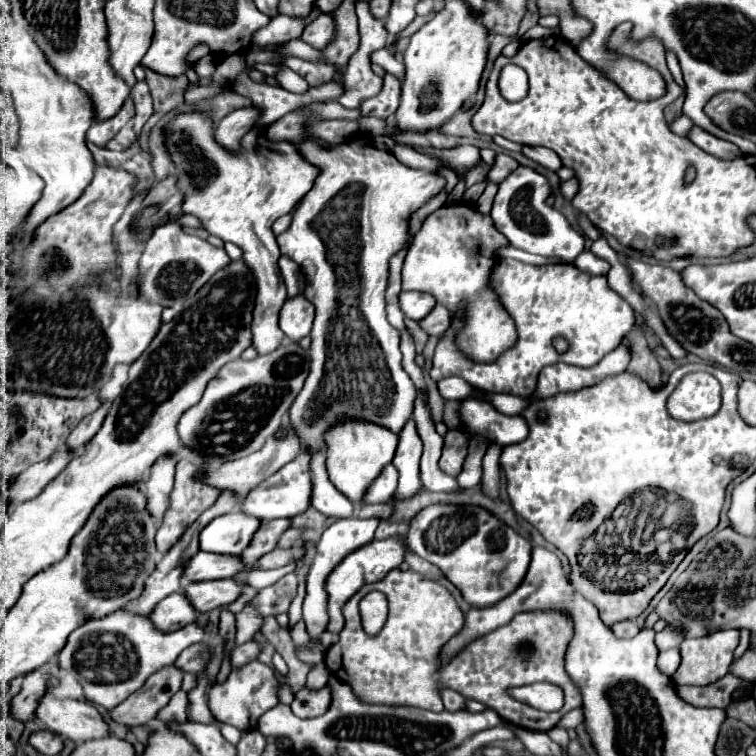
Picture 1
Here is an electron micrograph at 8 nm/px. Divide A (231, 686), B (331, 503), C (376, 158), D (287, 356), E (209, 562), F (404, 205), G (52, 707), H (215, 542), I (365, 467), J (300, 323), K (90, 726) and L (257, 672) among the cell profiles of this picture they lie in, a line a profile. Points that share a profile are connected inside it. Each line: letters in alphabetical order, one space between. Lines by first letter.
A L
B
C F
D
E
G K
H
I
J

